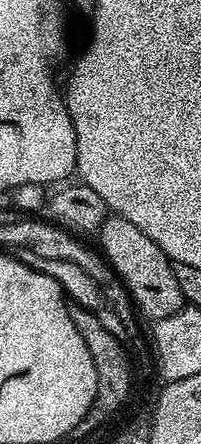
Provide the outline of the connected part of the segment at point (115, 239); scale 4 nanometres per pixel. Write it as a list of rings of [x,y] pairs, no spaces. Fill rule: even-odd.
[[[107,216],[99,228],[97,240],[102,256],[125,286],[138,312],[148,317],[148,322],[160,321],[184,308],[185,298],[177,283],[177,275],[173,275],[173,262],[165,255],[165,251],[161,251],[161,247],[157,247],[157,243],[153,243],[153,239],[149,239],[149,235],[137,231],[129,219]]]

